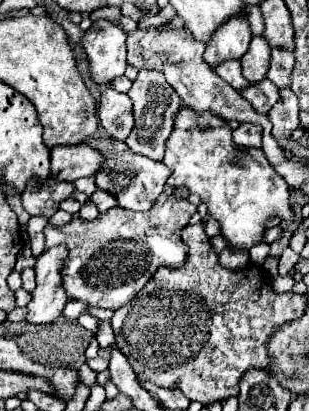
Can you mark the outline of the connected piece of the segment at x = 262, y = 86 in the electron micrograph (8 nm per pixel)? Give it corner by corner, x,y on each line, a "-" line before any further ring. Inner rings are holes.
263,79
261,83
257,85
249,85
247,89
241,91
243,99
247,99
251,103
251,107
257,111
257,113
263,113
267,115
269,109
275,105
275,101
279,99
279,93
277,93
277,87
269,81
269,79

